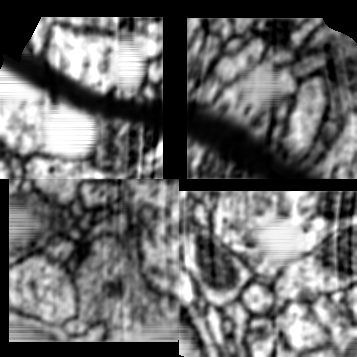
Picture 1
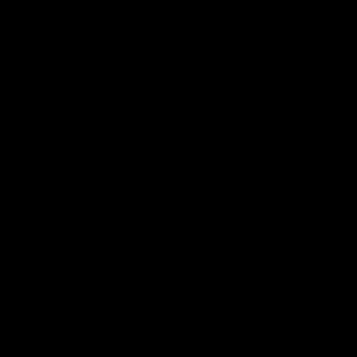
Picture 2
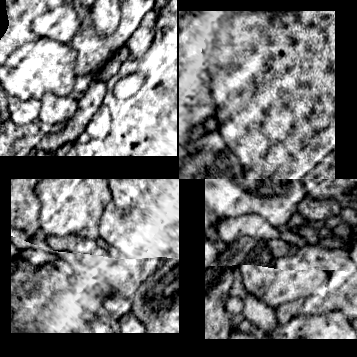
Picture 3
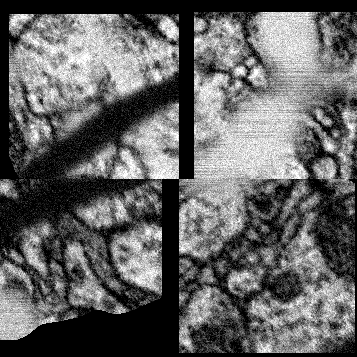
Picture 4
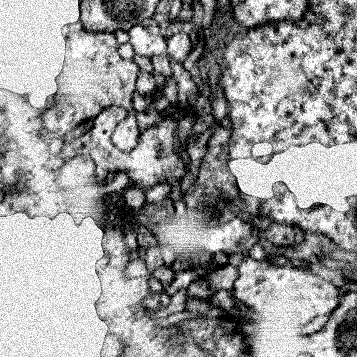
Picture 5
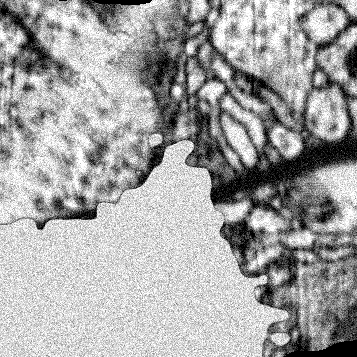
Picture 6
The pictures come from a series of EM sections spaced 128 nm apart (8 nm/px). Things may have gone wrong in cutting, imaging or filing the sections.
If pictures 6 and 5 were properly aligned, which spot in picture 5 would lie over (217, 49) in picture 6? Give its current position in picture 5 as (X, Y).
(134, 87)

